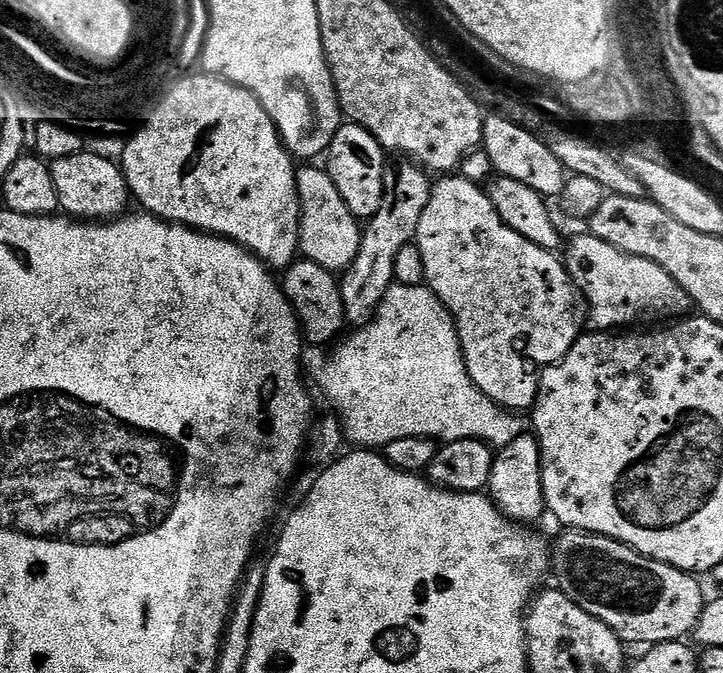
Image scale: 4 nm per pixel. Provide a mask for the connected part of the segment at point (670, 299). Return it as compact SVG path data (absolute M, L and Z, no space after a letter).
M591 234L576 236L569 242L566 267L582 300L588 303L588 320L592 323L589 325L596 330L620 330L625 326L639 325L636 324L639 320L664 322L669 318L683 317L693 307L689 296L660 266L644 258L626 254L622 250L610 246L610 242L602 242L602 238Z

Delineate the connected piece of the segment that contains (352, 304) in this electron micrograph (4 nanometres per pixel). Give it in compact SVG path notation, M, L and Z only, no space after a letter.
M404 158L387 169L384 174L384 193L382 194L382 206L378 206L378 214L374 214L371 220L367 221L360 238L360 249L358 254L352 258L352 263L343 269L344 276L339 277L340 293L344 303L344 318L349 325L360 326L371 317L375 307L384 296L384 291L392 287L394 283L394 257L402 246L413 243L418 222L422 218L422 210L426 210L426 202L432 193L430 176L425 169L411 160Z

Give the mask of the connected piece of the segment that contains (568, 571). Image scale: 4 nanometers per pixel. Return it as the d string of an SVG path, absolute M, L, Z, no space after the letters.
M564 530L561 533L556 544L554 540L550 548L550 572L553 577L556 575L555 587L566 593L578 606L582 606L586 614L610 626L610 630L614 630L616 637L625 645L651 646L671 640L683 641L687 637L684 635L687 632L689 635L695 629L706 603L706 595L704 596L699 582L696 581L699 579L693 573L652 560L609 536L575 530Z

